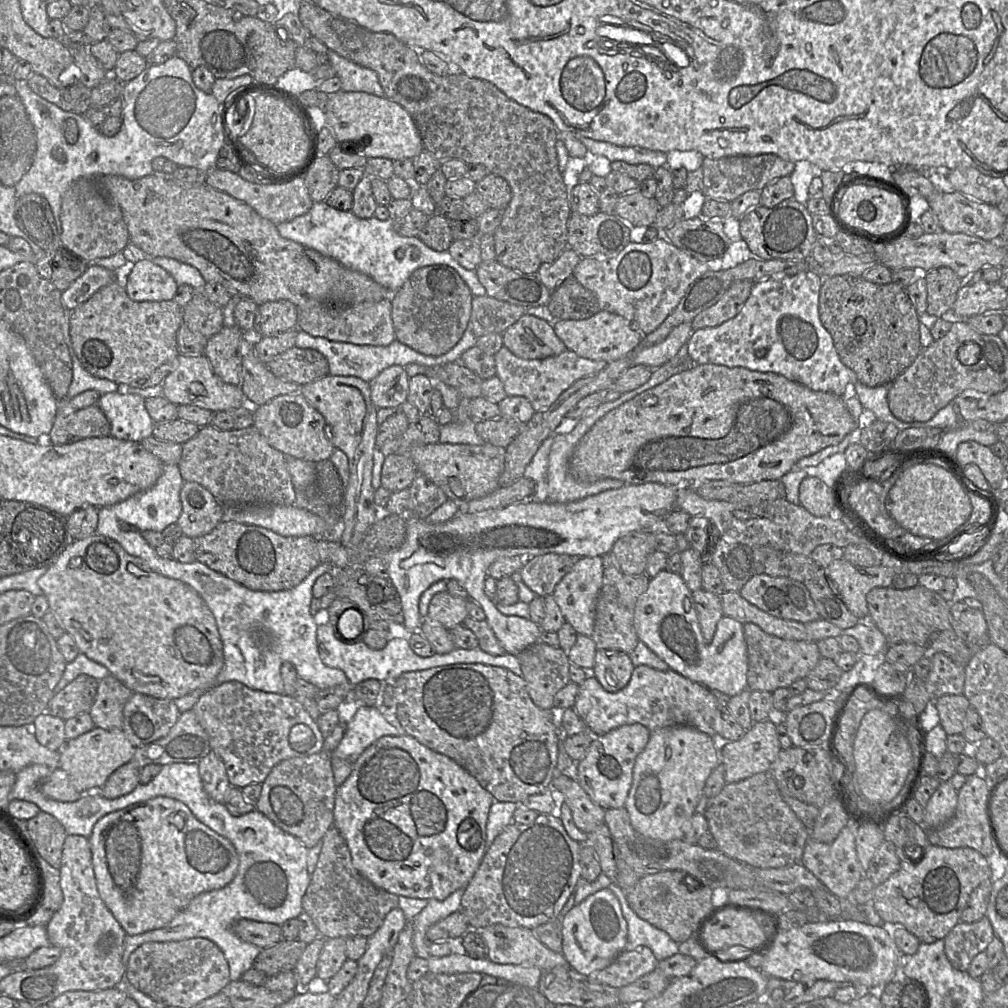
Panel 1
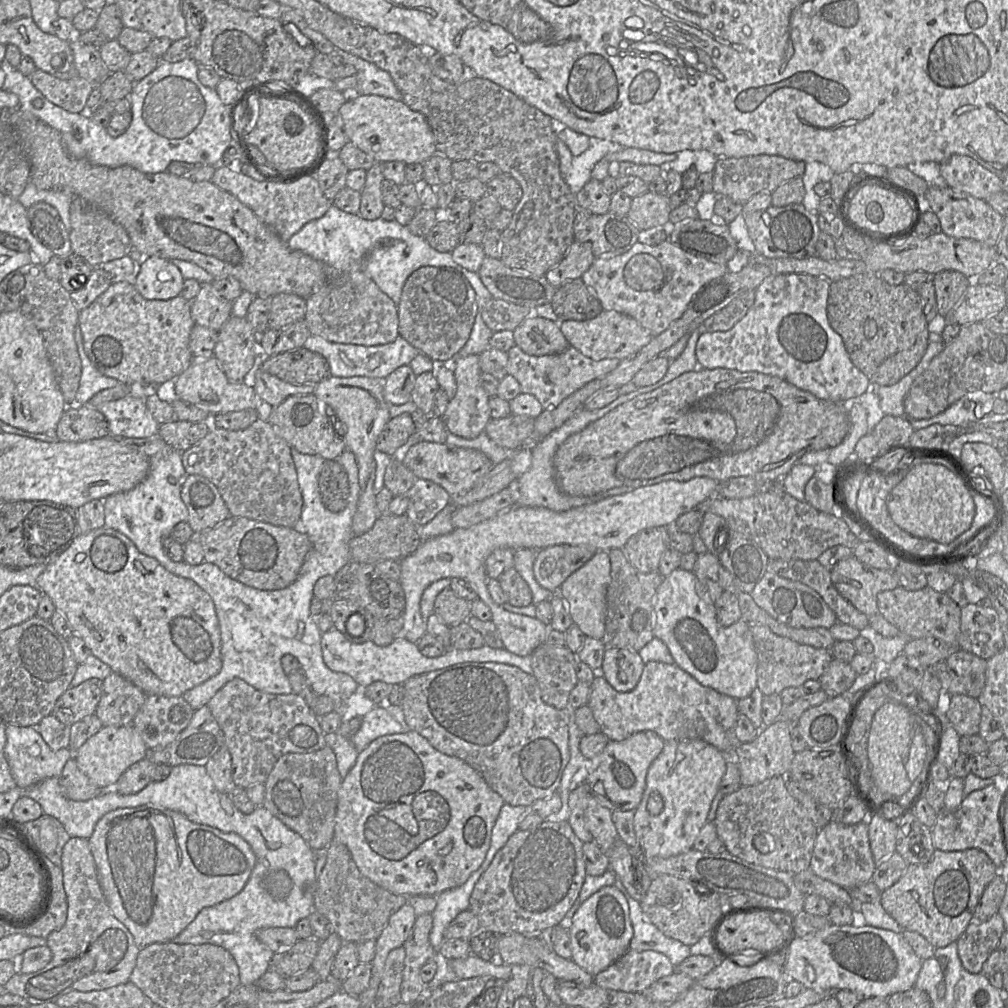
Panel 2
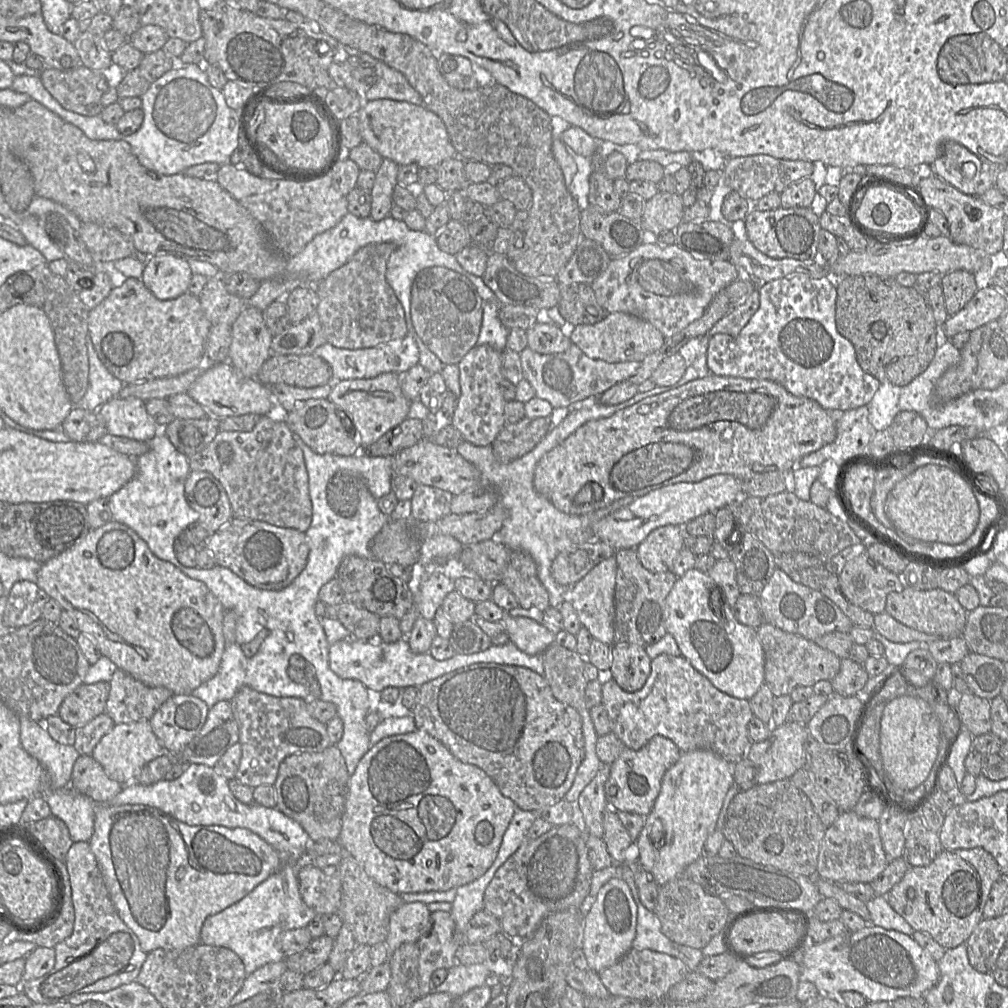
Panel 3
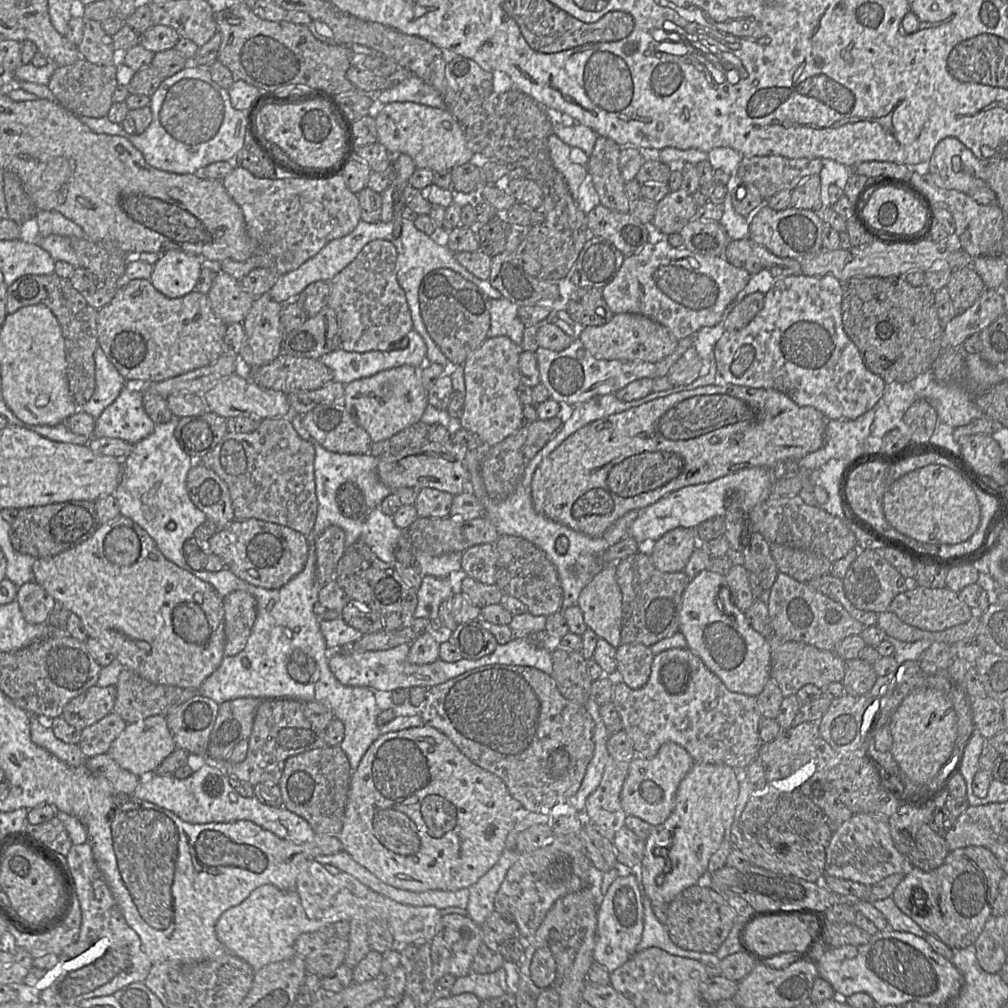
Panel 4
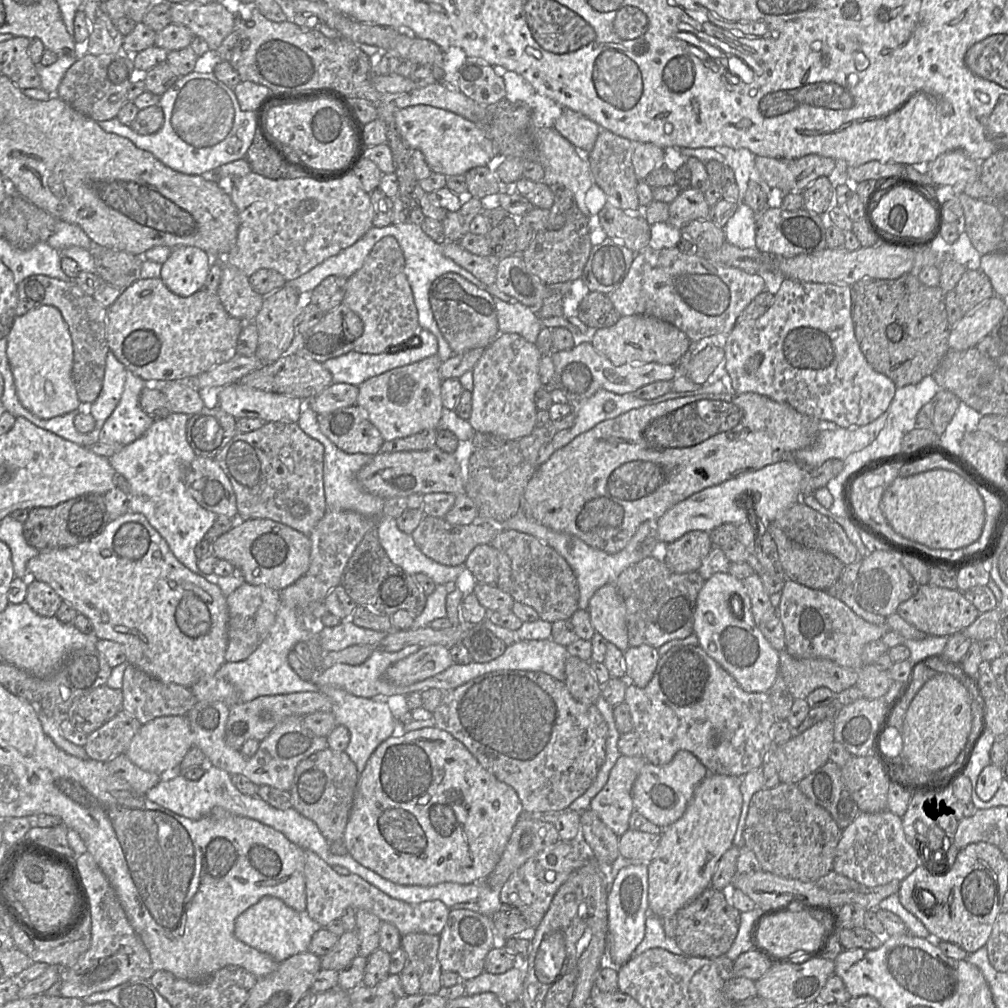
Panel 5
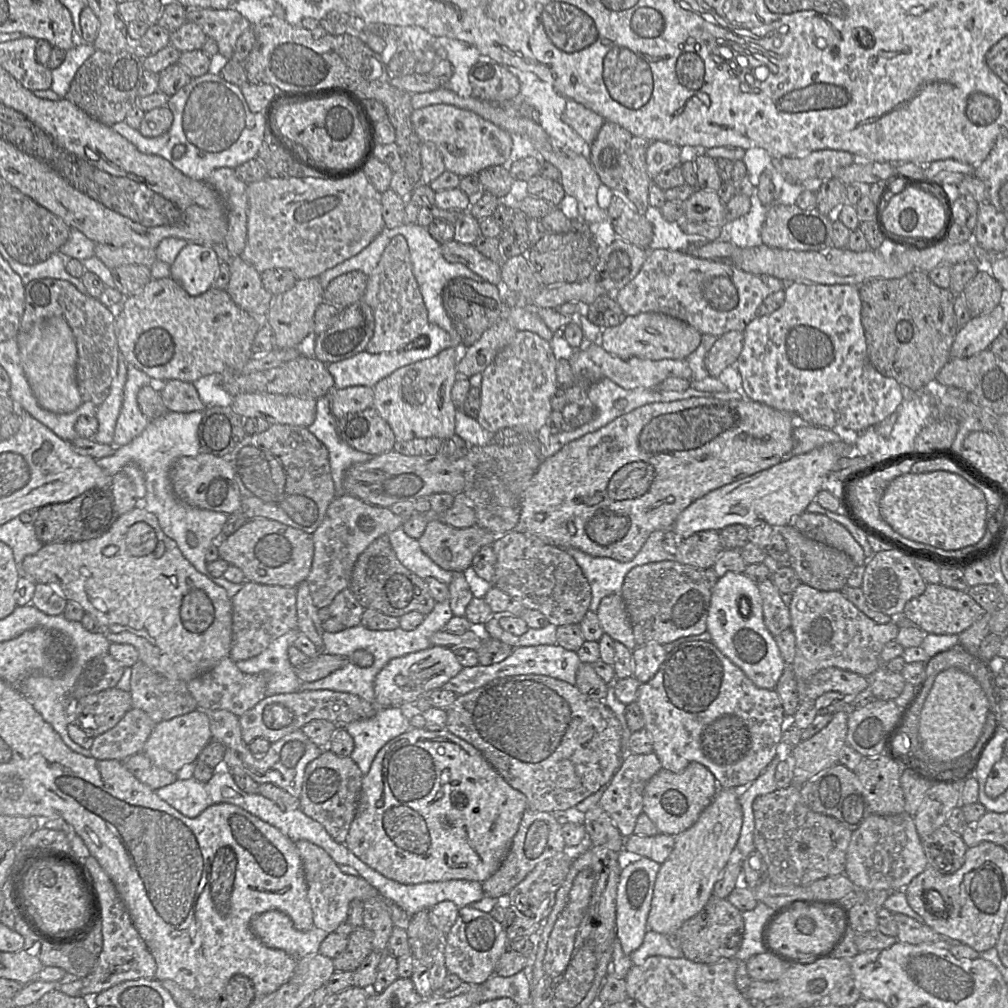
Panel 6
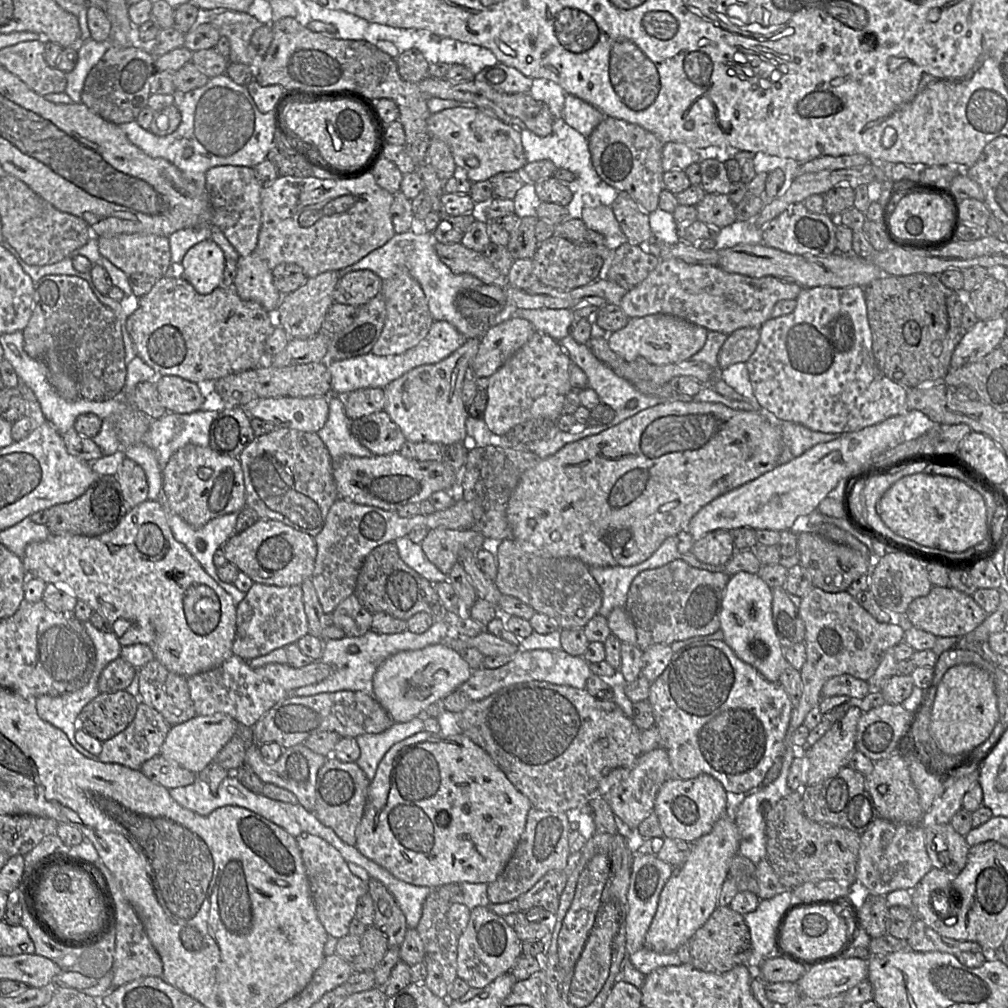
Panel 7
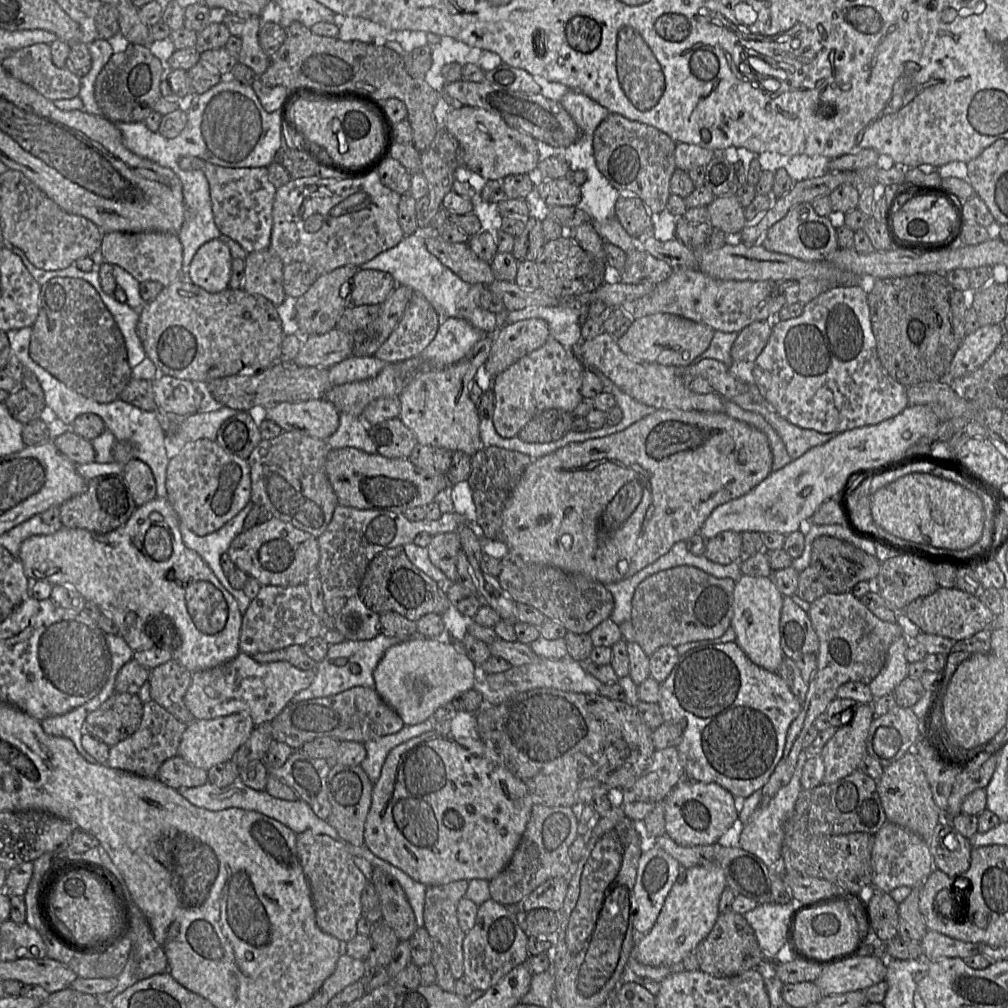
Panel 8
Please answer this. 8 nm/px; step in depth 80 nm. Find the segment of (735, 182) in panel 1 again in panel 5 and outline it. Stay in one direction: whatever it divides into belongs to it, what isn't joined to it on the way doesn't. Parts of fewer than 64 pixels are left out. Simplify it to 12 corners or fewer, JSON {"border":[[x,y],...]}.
{"border":[[755,157],[760,177],[784,193],[802,192],[836,161]]}

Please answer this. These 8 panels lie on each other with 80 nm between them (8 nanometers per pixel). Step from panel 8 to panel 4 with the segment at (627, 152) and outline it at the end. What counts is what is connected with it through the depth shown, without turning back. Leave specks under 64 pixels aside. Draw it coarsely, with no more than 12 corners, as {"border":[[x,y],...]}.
{"border":[[599,136],[588,174],[600,204],[628,213],[622,147]]}

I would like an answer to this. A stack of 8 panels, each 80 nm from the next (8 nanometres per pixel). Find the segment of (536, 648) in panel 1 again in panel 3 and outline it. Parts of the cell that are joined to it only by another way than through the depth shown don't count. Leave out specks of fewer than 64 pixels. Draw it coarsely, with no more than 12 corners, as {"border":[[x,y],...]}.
{"border":[[554,643],[541,655],[554,697],[586,707],[585,658]]}

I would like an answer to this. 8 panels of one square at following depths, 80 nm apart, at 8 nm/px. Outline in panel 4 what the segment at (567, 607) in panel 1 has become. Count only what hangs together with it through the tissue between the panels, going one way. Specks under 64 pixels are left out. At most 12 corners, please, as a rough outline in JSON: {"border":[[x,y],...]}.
{"border":[[616,564],[581,591],[586,626],[621,645],[622,593]]}

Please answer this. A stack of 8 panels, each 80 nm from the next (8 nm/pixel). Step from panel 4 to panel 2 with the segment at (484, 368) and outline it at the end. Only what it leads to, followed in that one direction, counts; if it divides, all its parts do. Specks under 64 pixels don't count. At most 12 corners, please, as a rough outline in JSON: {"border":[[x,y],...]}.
{"border":[[479,355],[456,361],[457,393],[441,417],[473,439],[491,420]]}

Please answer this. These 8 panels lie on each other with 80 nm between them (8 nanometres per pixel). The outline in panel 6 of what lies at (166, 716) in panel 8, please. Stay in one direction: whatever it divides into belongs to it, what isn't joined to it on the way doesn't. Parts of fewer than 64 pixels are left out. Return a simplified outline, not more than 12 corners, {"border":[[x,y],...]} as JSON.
{"border":[[131,708],[89,749],[98,760],[141,753],[155,723]]}

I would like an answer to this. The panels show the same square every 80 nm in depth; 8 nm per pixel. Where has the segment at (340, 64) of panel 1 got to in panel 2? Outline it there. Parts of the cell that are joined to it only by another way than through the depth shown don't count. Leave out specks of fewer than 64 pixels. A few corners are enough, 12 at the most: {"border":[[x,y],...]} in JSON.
{"border":[[337,47],[356,69],[355,94],[402,99],[387,71]]}

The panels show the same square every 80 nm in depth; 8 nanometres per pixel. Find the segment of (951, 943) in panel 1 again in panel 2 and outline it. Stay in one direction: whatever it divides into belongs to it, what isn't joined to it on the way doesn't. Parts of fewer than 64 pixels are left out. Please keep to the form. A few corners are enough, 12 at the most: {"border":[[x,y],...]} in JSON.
{"border":[[971,923],[956,941],[962,966],[979,974],[1005,925]]}

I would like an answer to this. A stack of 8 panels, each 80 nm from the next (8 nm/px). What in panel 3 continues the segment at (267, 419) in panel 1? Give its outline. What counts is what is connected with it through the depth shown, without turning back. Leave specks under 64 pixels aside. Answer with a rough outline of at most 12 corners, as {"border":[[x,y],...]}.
{"border":[[312,399],[285,422],[317,454],[361,452],[328,399]]}

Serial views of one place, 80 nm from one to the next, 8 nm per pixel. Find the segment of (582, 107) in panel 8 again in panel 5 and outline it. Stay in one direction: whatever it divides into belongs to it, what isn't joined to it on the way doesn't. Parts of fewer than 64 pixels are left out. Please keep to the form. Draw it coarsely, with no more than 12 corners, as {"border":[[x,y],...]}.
{"border":[[564,109],[554,127],[588,153],[600,133],[596,122]]}

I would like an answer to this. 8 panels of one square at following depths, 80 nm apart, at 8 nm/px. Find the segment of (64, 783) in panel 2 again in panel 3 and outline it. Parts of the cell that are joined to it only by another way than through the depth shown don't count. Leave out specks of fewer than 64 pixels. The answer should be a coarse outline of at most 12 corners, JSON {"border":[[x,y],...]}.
{"border":[[91,755],[73,765],[70,788],[106,803],[123,787]]}

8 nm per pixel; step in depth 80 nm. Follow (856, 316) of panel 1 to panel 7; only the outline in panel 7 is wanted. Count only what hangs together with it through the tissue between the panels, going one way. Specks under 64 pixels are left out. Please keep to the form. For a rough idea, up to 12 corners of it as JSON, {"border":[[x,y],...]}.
{"border":[[937,275],[864,287],[872,351],[906,389],[942,382],[965,295]]}

